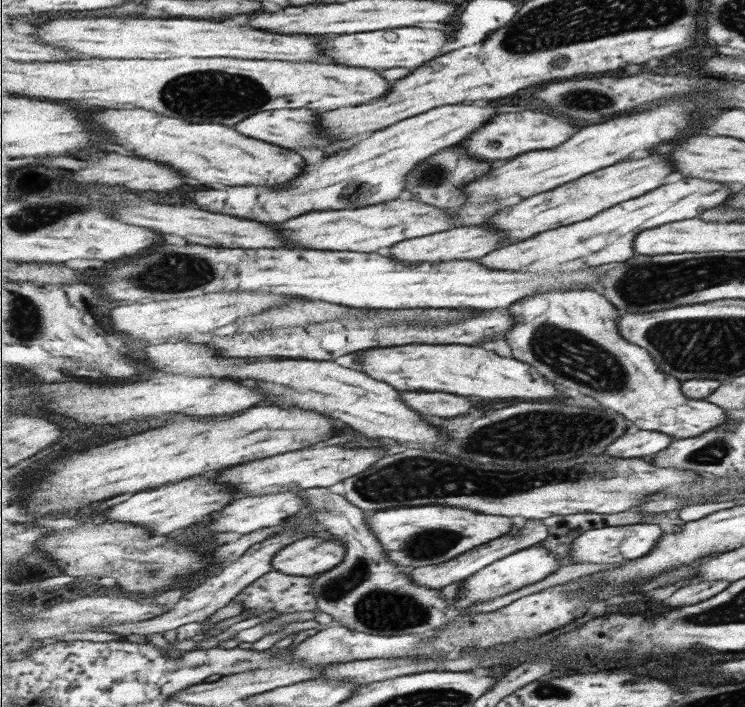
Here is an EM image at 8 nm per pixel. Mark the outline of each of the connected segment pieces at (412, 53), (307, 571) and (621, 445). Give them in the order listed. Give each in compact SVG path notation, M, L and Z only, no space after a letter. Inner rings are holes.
M399 28L399 30L377 30L373 34L347 34L347 38L335 38L327 42L327 52L335 62L387 70L387 68L419 68L439 56L443 56L443 48L449 44L449 34L443 30L423 30L423 28Z
M305 538L275 554L273 568L291 576L313 577L339 567L347 556L341 539Z
M638 430L632 434L620 436L603 450L607 455L619 458L635 458L655 455L666 450L677 438L657 431Z

